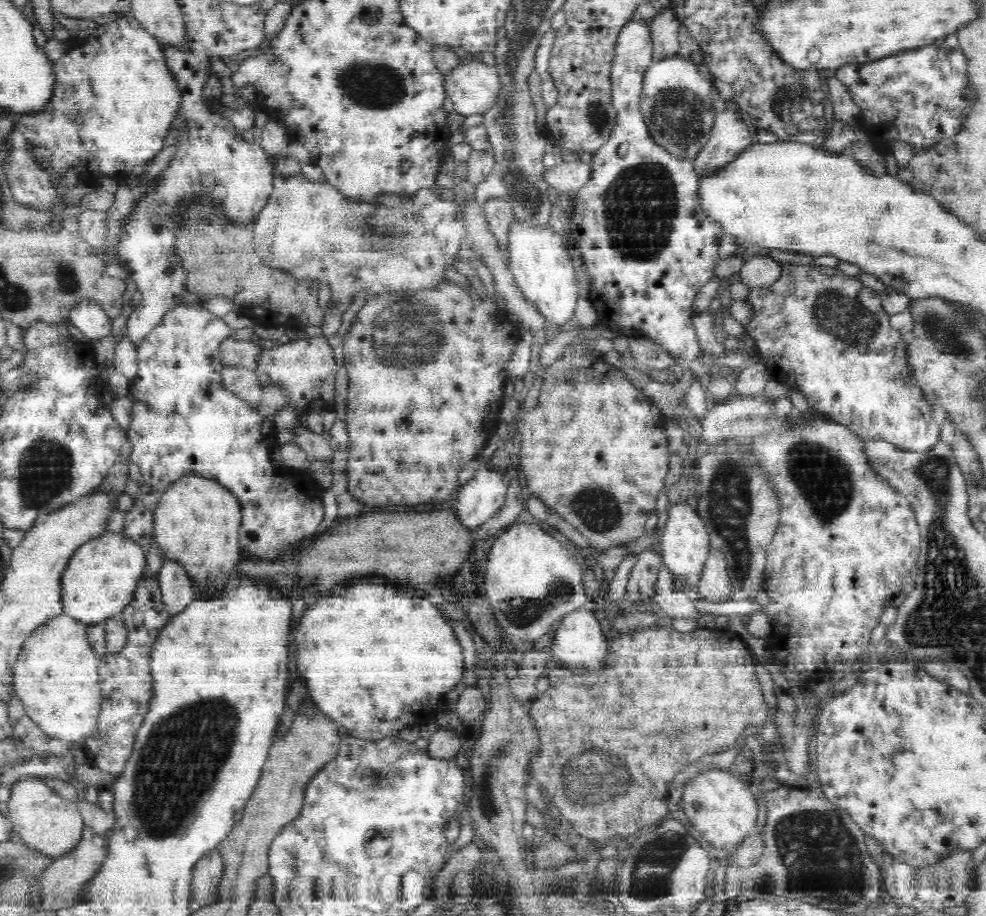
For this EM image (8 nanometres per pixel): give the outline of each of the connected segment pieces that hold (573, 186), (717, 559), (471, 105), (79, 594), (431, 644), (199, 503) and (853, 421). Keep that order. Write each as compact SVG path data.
M564 161L553 168L546 168L542 176L547 184L556 188L558 194L563 193L573 200L577 190L590 180L592 167L593 161Z
M711 549L697 591L710 602L730 600L733 595L733 581L723 552Z
M474 58L456 67L443 77L445 94L454 103L454 110L465 117L483 114L502 96L502 81L494 62Z
M106 530L73 554L63 576L63 612L82 623L96 624L115 615L134 600L147 569L144 544L126 532Z
M352 584L348 590L344 587L336 585L331 589L330 597L321 599L318 604L314 604L308 608L301 617L302 624L298 628L296 634L296 658L298 658L298 668L302 672L302 676L306 676L310 694L314 696L314 700L318 700L318 706L326 715L338 721L344 730L354 737L364 737L368 740L379 740L379 738L389 735L397 735L402 728L411 726L421 726L432 710L435 710L440 704L447 692L454 689L454 686L462 680L465 670L464 649L461 642L456 638L457 634L450 620L446 620L446 616L442 614L440 605L436 605L436 599L428 600L426 596L408 596L402 592L396 592L392 586L382 586L382 584Z
M188 475L177 483L161 491L156 510L153 513L153 540L162 555L162 562L178 563L194 586L200 590L201 598L212 599L224 591L225 583L236 576L237 564L242 558L238 544L238 526L240 524L238 501L234 495L218 486L218 483L203 479L198 475Z
M813 262L800 266L800 264L784 264L782 276L769 287L760 289L751 289L747 302L754 307L754 318L745 327L745 330L754 339L755 348L761 355L771 378L779 380L782 384L789 385L792 389L796 389L807 397L809 409L818 412L825 412L829 420L841 425L845 425L853 433L859 436L880 436L892 442L902 449L912 449L913 451L926 452L932 450L936 444L940 443L941 425L940 420L935 416L935 413L930 411L923 402L922 395L914 387L910 387L910 383L906 383L903 375L903 357L904 338L899 331L892 328L889 323L889 316L883 310L879 296L865 287L858 277L847 277L842 272L834 268L825 268L824 266L816 266Z

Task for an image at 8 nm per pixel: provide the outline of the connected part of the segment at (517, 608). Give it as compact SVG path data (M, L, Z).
M538 522L514 523L499 536L487 556L485 591L491 609L504 632L528 645L544 636L548 630L558 625L571 612L582 608L586 593L582 582L582 569L573 553L551 535L543 531Z

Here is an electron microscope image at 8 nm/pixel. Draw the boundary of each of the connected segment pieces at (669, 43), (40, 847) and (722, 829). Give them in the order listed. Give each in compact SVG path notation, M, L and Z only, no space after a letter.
M671 7L662 10L649 22L653 39L653 60L658 62L670 57L678 56L678 27L681 20Z
M32 777L20 779L12 788L7 815L24 845L51 859L64 856L78 847L86 826L77 801L60 796L44 782Z
M710 769L687 783L678 812L685 814L693 828L709 843L724 850L724 855L733 857L742 850L745 838L756 828L757 801L757 796L744 779L734 777L728 771Z

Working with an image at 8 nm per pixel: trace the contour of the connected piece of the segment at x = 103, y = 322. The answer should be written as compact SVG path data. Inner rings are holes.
M82 302L69 314L67 320L89 340L102 340L112 335L112 318L96 303Z

